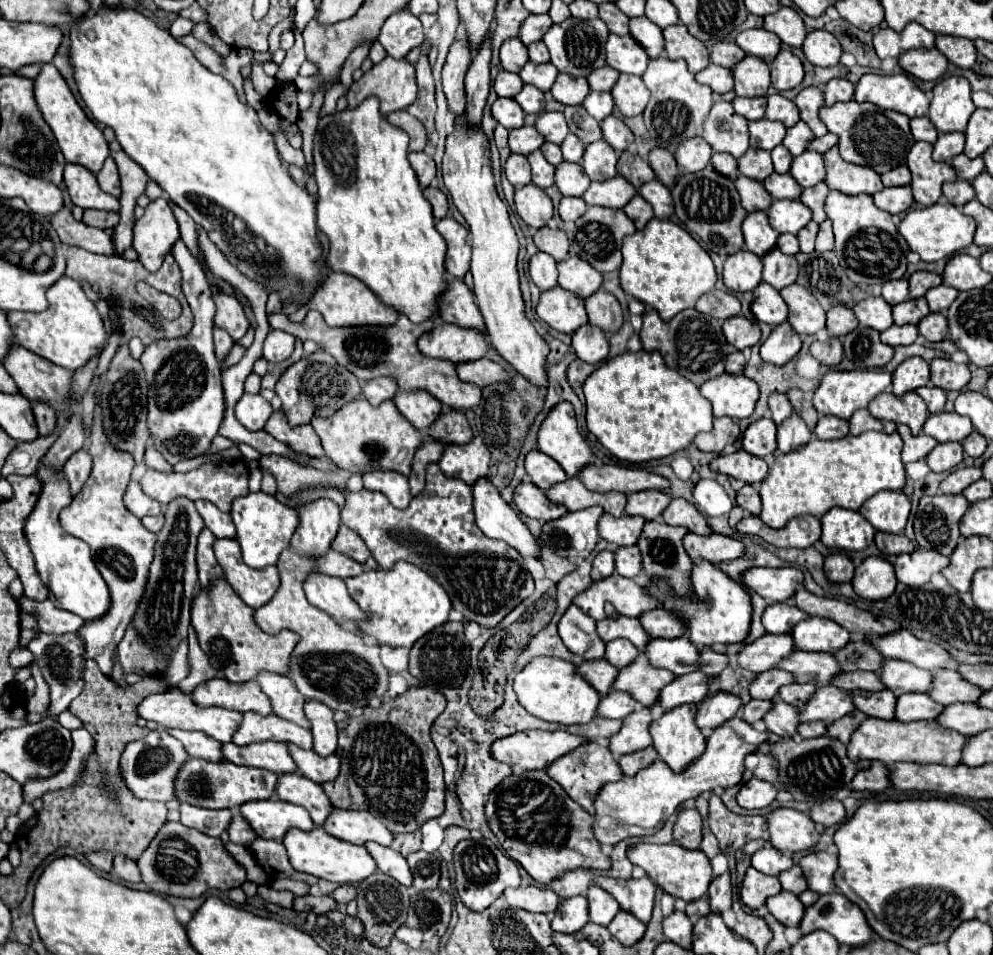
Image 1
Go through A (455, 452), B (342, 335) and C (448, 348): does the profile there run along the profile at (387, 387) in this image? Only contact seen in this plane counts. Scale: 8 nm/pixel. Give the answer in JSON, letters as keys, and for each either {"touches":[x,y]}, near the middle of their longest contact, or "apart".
{"A":"apart","B":{"touches":[386,376]},"C":"apart"}

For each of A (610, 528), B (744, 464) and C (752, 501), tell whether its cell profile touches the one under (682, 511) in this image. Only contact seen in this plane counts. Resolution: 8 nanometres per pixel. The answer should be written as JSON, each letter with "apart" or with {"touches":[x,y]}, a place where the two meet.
{"A":"apart","B":"apart","C":"apart"}

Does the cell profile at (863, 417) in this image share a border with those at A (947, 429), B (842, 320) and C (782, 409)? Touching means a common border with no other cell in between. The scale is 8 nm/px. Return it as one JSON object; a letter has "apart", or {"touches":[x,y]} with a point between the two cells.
{"A":"apart","B":"apart","C":"apart"}

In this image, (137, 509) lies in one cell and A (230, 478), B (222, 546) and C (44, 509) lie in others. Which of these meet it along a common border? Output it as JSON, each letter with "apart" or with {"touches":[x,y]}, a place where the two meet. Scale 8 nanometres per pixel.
{"A":{"touches":[147,494]},"B":"apart","C":"apart"}

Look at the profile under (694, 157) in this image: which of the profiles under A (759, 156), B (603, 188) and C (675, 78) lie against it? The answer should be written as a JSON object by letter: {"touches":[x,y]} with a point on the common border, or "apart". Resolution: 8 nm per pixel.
{"A":"apart","B":"apart","C":{"touches":[685,140]}}

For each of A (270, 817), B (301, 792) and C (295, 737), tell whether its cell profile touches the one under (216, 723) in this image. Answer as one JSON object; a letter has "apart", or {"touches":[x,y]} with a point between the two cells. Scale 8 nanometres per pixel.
{"A":"apart","B":"apart","C":{"touches":[238,727]}}

